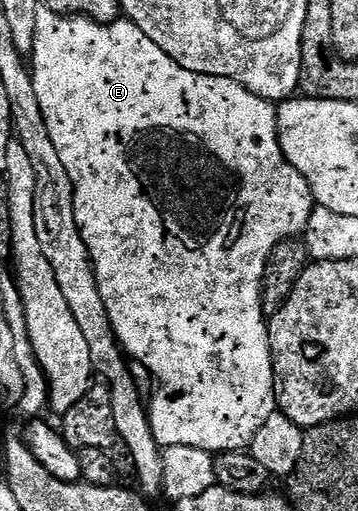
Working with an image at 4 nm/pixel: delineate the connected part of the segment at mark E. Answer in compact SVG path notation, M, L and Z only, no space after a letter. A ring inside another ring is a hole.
M86 16L61 18L58 21L53 40L42 35L34 42L31 73L35 94L39 94L39 110L43 110L43 118L47 122L47 134L51 134L51 142L55 142L55 150L59 150L59 158L73 183L75 222L93 260L99 294L103 298L113 333L122 349L134 361L137 359L157 383L157 393L153 401L150 399L147 404L151 430L162 449L195 446L214 454L248 449L259 428L273 412L278 411L277 395L273 389L273 351L269 326L261 305L263 270L271 250L275 250L279 242L292 240L304 233L305 223L311 218L315 207L309 185L299 170L285 161L281 143L277 140L277 109L270 101L247 90L239 82L222 76L199 74L179 66L128 18L118 18L109 24L100 24Z

